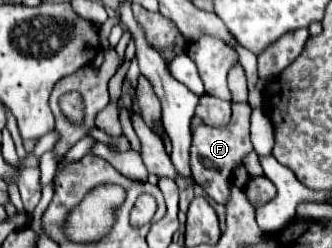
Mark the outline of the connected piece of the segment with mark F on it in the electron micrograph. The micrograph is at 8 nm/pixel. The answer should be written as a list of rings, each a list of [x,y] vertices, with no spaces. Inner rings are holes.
[[[232,104],[232,118],[226,126],[198,126],[192,134],[192,150],[190,150],[190,166],[192,166],[192,178],[194,182],[204,190],[204,194],[218,202],[228,204],[230,200],[230,184],[232,184],[232,172],[238,164],[244,162],[244,158],[252,152],[250,142],[250,106],[248,104]]]

